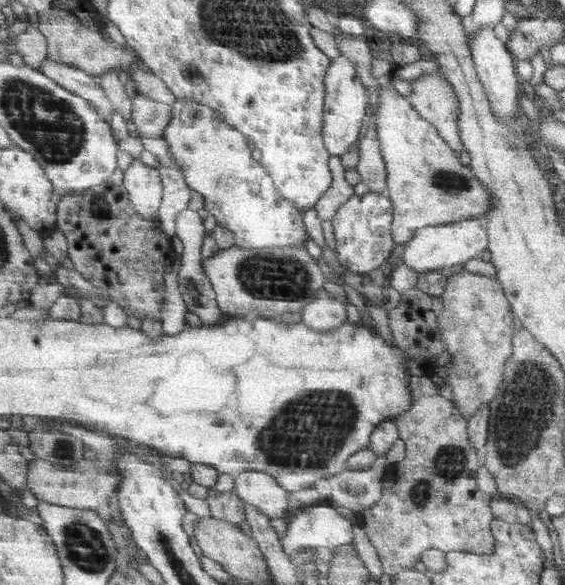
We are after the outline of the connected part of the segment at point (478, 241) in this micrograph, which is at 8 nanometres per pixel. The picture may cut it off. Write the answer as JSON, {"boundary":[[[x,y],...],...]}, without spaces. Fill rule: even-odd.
{"boundary":[[[468,218],[467,221],[453,225],[429,226],[419,230],[413,241],[409,242],[398,260],[417,269],[419,273],[440,271],[443,268],[467,265],[473,258],[481,258],[491,244],[489,230],[484,218]]]}

